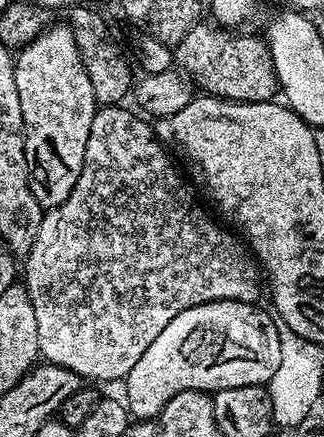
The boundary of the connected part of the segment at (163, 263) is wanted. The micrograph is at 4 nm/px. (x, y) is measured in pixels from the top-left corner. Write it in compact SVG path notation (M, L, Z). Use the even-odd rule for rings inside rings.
M104 106L96 111L94 122L90 122L90 138L86 142L86 158L82 166L82 174L78 178L78 182L74 182L74 190L70 190L70 198L66 198L66 202L61 203L62 210L50 208L47 209L47 212L54 216L54 220L60 220L60 216L62 216L62 220L76 220L76 216L78 216L78 220L88 220L88 228L94 226L98 232L120 232L122 230L120 252L108 252L104 256L104 260L100 260L98 264L82 264L82 260L58 260L56 236L50 238L50 236L38 234L34 246L28 251L28 255L23 261L22 280L31 296L34 316L38 318L40 354L47 363L57 364L59 368L68 368L81 378L89 376L92 380L117 380L120 382L127 378L130 370L134 370L134 362L138 362L138 358L142 358L142 354L146 354L146 346L150 346L150 342L154 342L154 338L158 338L158 334L162 334L162 330L166 330L166 326L170 326L170 322L174 318L178 318L178 314L182 314L186 310L186 306L194 308L199 304L210 304L215 300L241 300L247 304L259 301L262 272L257 261L253 259L249 249L243 243L240 245L230 233L223 232L212 221L213 217L205 211L201 201L196 196L195 198L192 197L191 190L184 185L183 178L176 173L176 168L172 165L171 158L164 153L163 146L152 137L151 130L134 113L127 112L124 106ZM194 216L200 216L200 238L192 236L192 240L196 240L196 242L200 240L198 244L190 244L190 234L198 234L198 218L194 220ZM180 224L182 224L182 232L188 236L188 238L184 238L184 246L180 244Z

